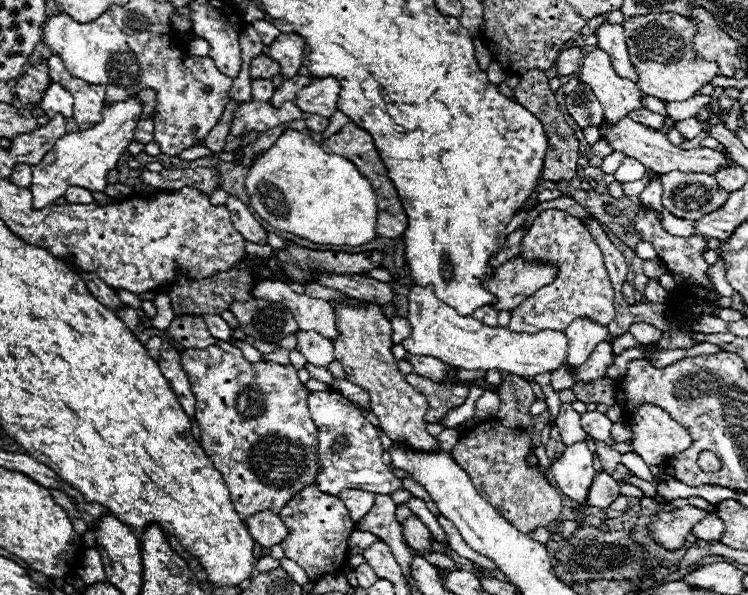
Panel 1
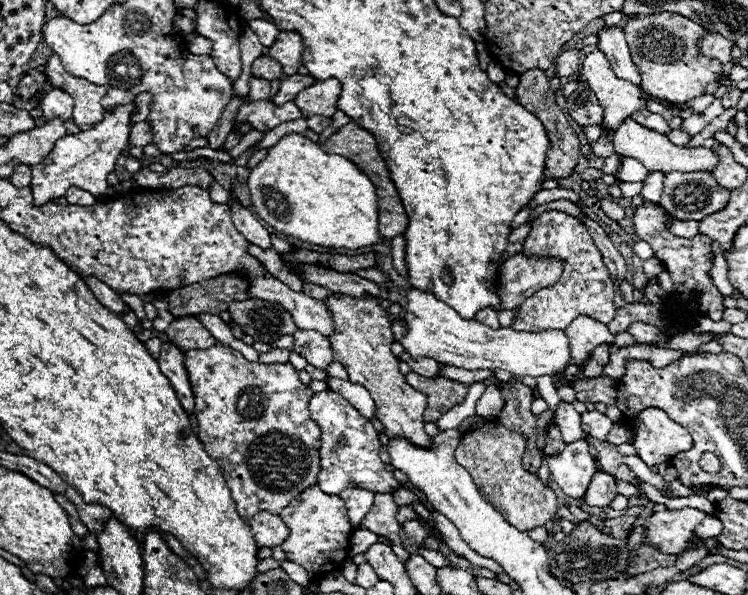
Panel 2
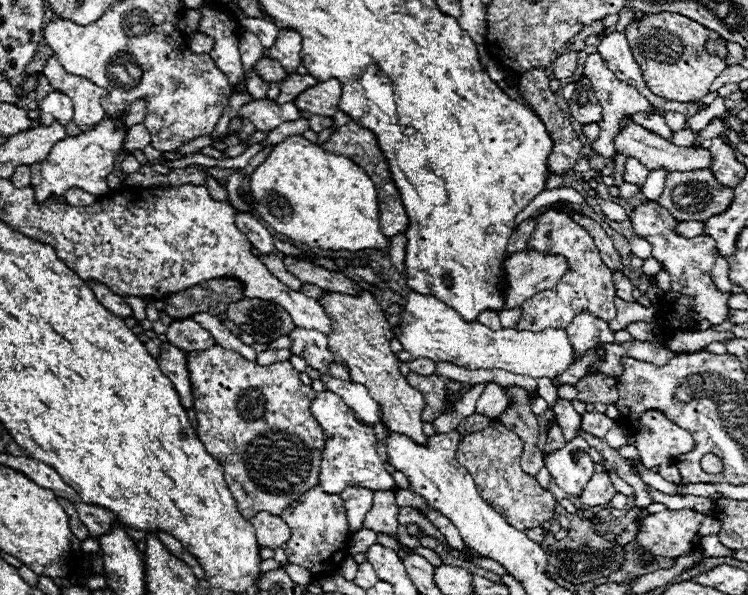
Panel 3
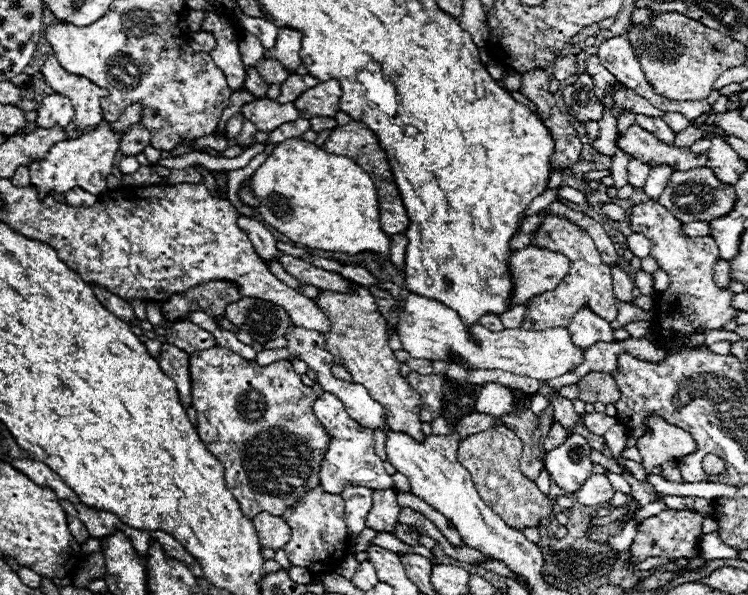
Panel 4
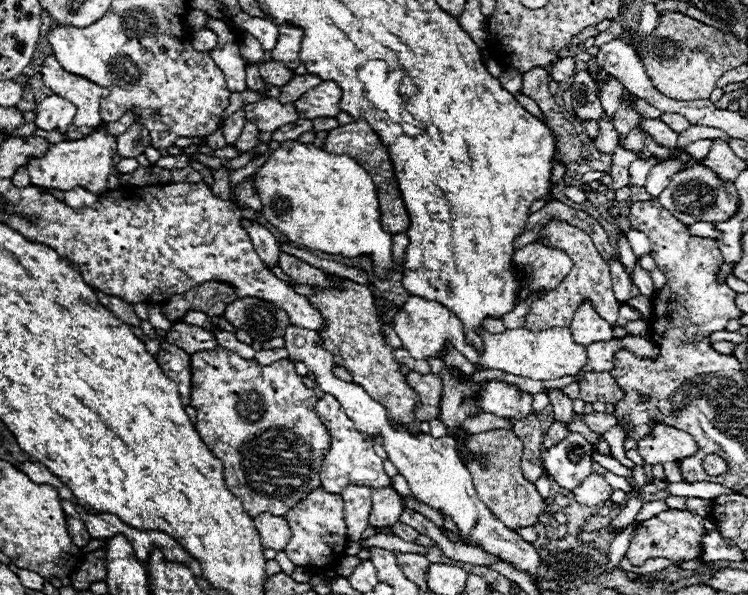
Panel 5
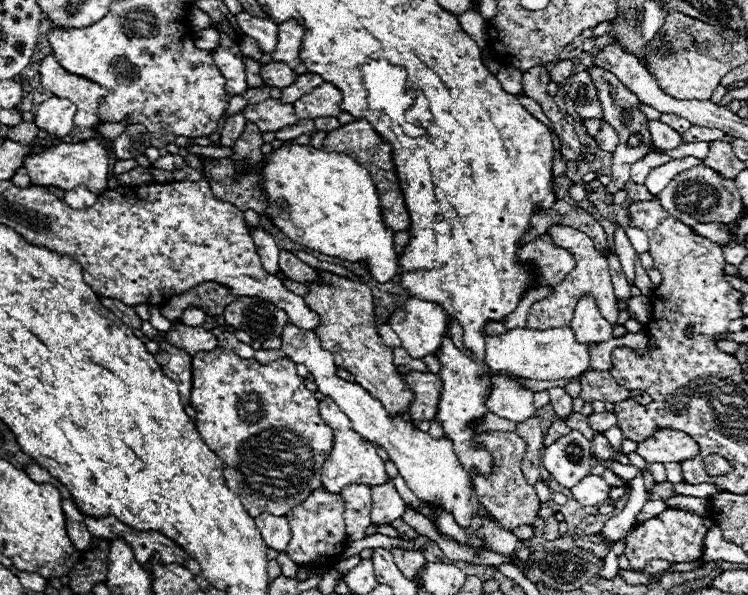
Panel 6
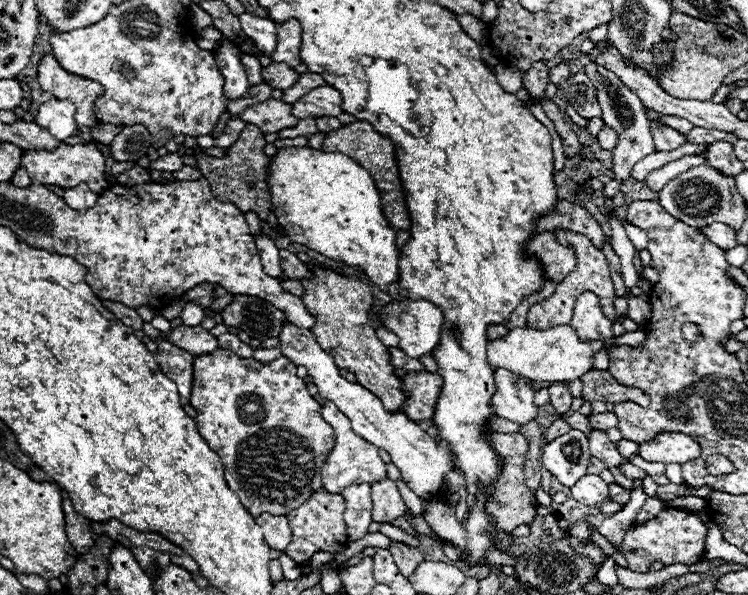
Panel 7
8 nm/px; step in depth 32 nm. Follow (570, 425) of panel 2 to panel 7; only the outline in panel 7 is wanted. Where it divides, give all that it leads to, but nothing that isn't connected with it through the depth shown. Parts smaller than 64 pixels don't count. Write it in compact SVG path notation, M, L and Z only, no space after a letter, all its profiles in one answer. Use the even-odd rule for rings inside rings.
M554 384L554 386L550 386L548 388L548 392L550 392L550 402L552 402L552 406L554 406L554 410L562 416L562 414L566 414L566 412L570 412L570 406L572 406L572 396L570 396L570 392L568 392L568 386L566 384Z

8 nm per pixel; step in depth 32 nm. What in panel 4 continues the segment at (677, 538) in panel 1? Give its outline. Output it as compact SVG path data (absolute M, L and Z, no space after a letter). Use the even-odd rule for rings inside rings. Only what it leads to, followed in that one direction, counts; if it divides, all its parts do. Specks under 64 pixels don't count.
M664 510L656 516L650 516L638 524L638 534L632 542L632 556L636 562L642 562L648 556L660 556L660 558L694 558L698 554L700 544L700 528L702 528L704 516L692 510Z

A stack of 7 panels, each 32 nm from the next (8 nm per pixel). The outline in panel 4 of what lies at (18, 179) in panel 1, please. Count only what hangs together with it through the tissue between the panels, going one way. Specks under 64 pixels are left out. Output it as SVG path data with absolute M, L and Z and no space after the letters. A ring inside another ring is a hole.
M20 166L20 168L16 168L16 172L14 172L14 176L10 178L16 186L30 186L30 170L28 170L28 166Z

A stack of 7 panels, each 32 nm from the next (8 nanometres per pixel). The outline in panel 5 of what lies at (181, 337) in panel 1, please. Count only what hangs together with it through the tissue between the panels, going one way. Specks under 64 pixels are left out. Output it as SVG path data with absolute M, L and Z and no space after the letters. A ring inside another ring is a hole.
M176 322L168 332L166 332L166 342L182 348L184 352L200 352L200 350L212 350L216 348L216 338L212 332L192 326L186 322Z

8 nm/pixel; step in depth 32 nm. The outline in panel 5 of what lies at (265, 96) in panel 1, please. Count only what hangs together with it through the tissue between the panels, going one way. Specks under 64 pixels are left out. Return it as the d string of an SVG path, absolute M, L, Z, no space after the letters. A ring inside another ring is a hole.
M248 64L246 66L246 86L248 86L248 90L254 90L254 92L264 92L264 90L270 88L262 80L262 76L258 74L258 66L256 64Z

